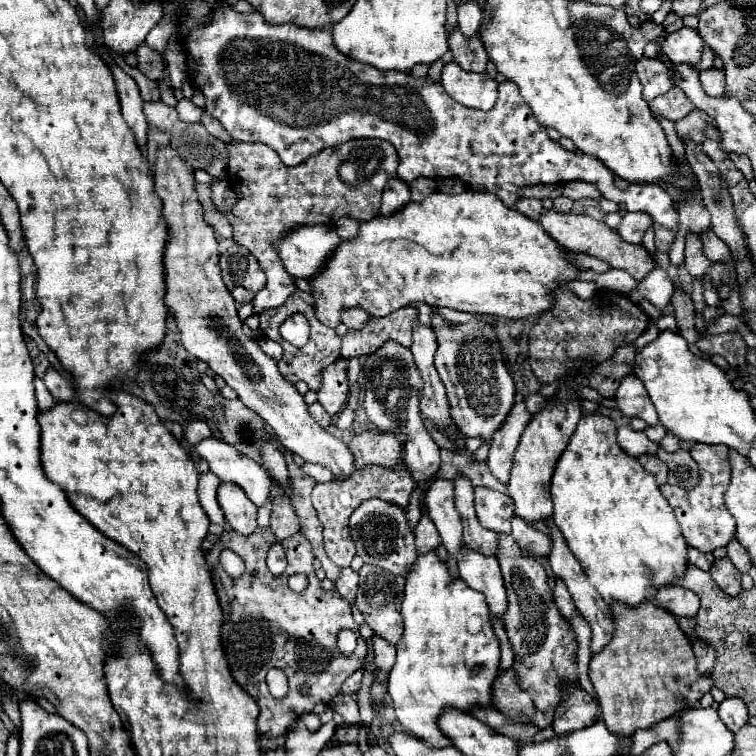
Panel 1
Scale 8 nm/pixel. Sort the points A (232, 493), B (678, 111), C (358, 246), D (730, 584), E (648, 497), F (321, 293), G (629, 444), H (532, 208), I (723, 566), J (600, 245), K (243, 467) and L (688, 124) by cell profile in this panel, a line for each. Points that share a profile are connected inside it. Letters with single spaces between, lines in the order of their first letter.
A
B
C F
D I
E
G
H
J
K
L

